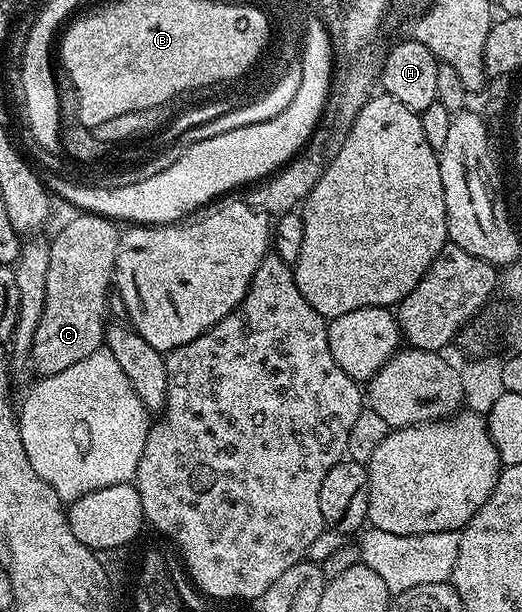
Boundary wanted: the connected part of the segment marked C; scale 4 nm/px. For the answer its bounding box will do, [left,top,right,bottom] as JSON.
[30,211,120,377]

